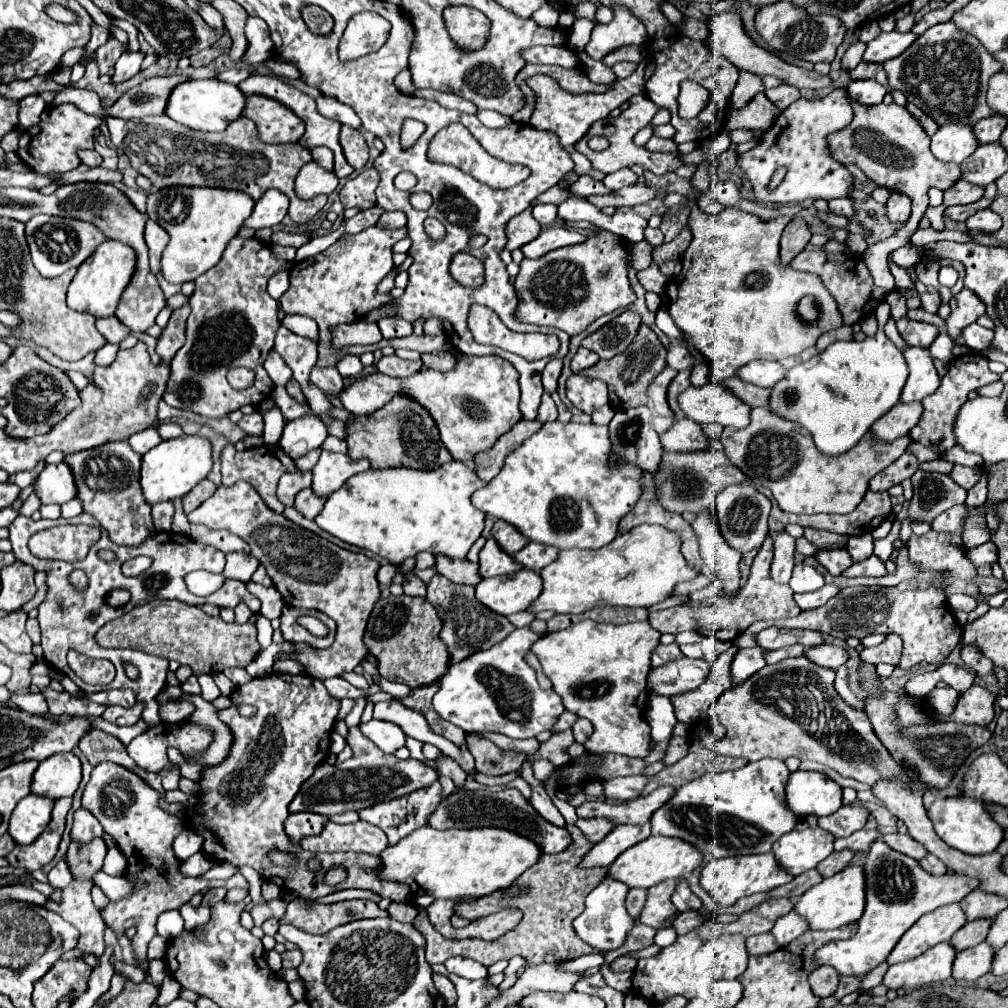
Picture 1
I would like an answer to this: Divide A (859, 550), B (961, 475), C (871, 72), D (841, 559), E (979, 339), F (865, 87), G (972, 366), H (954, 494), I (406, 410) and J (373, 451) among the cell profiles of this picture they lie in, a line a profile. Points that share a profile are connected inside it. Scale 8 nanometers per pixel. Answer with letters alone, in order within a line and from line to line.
A
B
C
D
E
F
G
H
I J

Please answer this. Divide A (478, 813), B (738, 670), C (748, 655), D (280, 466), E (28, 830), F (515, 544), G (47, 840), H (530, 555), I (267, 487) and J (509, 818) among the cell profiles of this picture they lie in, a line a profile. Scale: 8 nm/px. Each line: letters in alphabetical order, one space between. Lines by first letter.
A J
B C
D I
E
F
G
H

